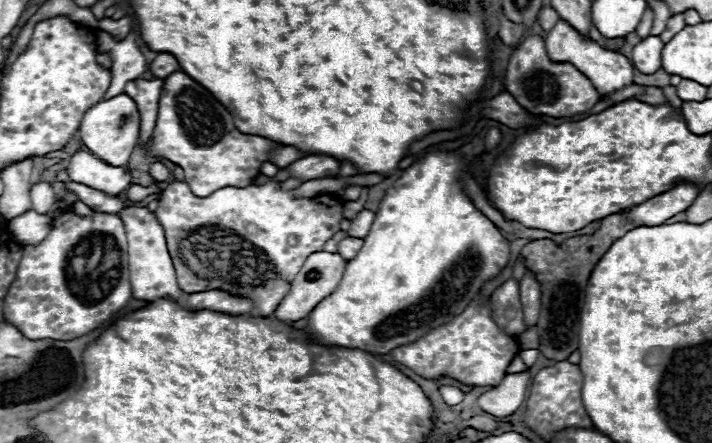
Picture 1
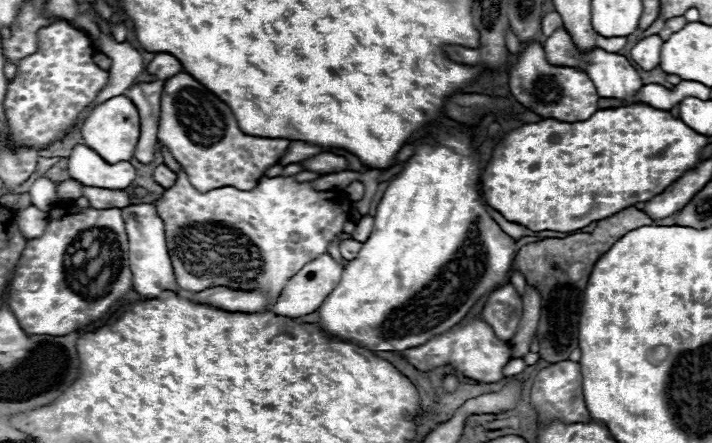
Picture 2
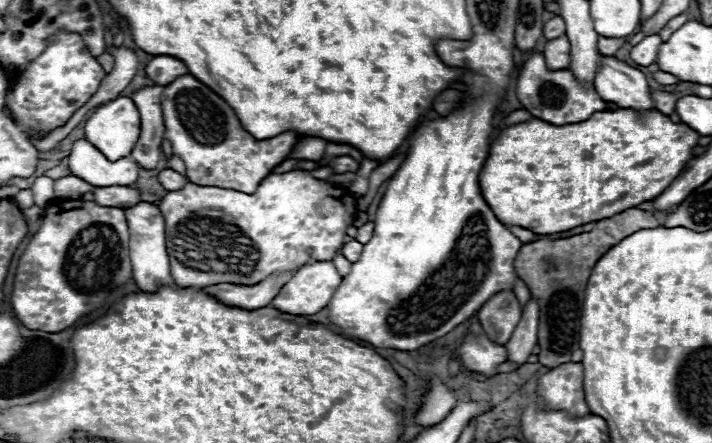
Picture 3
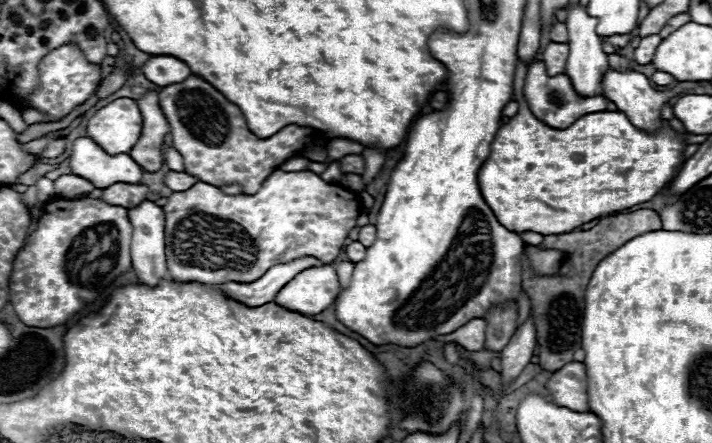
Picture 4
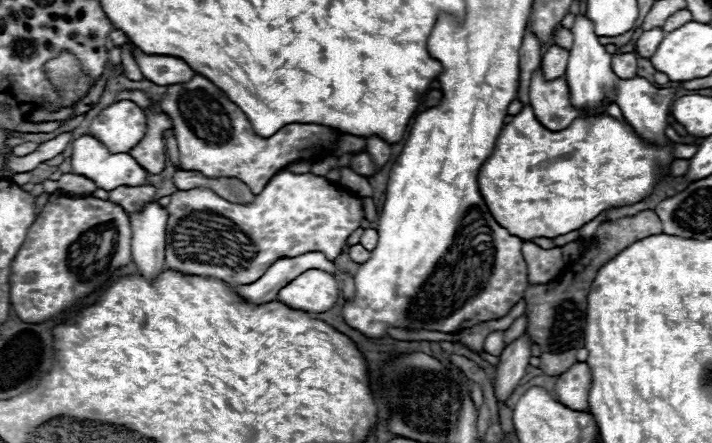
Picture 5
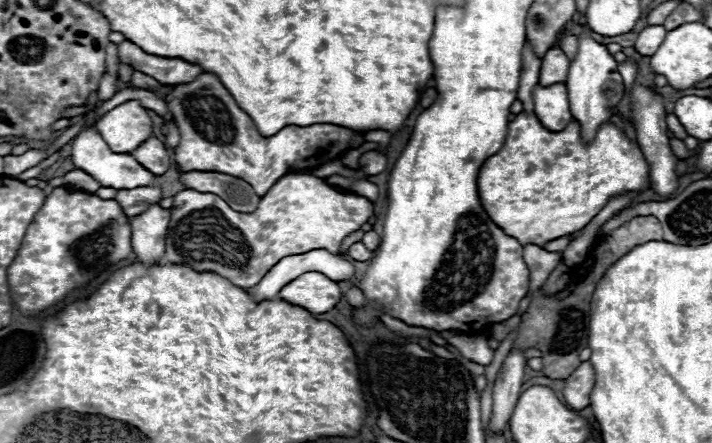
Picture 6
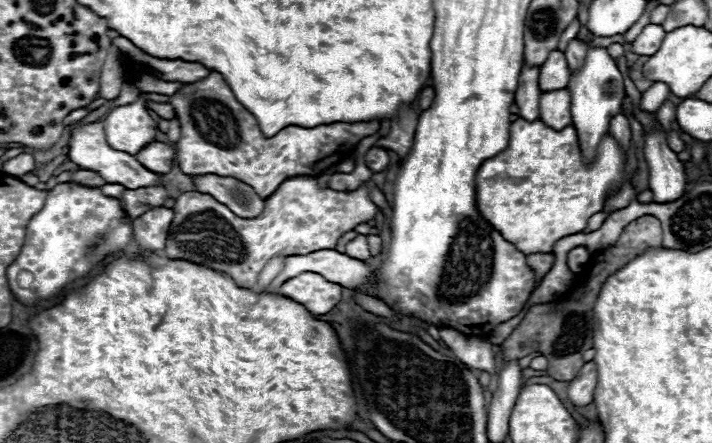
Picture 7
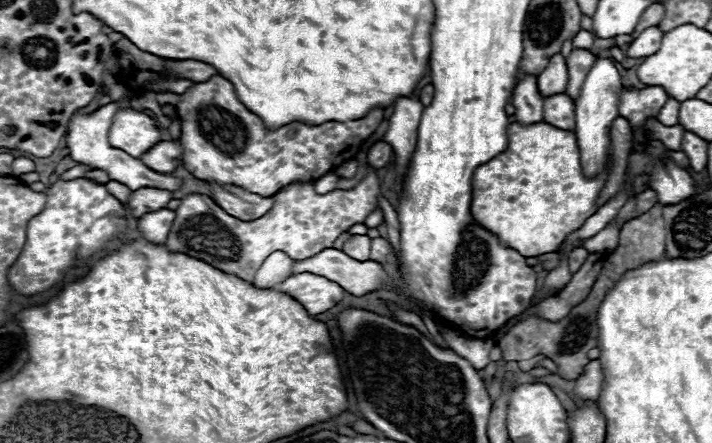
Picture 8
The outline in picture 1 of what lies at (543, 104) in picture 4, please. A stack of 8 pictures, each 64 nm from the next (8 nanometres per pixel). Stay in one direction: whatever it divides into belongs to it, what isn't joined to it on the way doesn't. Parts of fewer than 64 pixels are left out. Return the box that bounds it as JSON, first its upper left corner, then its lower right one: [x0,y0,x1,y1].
[506,36,602,118]

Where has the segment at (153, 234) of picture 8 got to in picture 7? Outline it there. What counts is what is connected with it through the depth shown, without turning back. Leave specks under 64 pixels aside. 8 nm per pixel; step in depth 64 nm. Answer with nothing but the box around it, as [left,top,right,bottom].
[132,206,174,252]

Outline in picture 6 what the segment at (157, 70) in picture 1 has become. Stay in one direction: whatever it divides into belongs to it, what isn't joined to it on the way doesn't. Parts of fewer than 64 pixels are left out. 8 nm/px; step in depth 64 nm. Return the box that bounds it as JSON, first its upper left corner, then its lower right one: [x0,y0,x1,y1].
[118,40,202,84]

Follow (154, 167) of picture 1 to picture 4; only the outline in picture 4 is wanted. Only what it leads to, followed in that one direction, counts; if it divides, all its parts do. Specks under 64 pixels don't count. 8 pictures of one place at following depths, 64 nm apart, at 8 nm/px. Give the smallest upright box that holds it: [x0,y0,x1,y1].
[164,172,198,192]

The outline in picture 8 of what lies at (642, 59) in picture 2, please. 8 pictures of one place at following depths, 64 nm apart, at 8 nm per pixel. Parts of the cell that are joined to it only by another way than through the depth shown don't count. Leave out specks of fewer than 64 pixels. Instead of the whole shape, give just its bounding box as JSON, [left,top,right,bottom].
[628,26,664,58]

